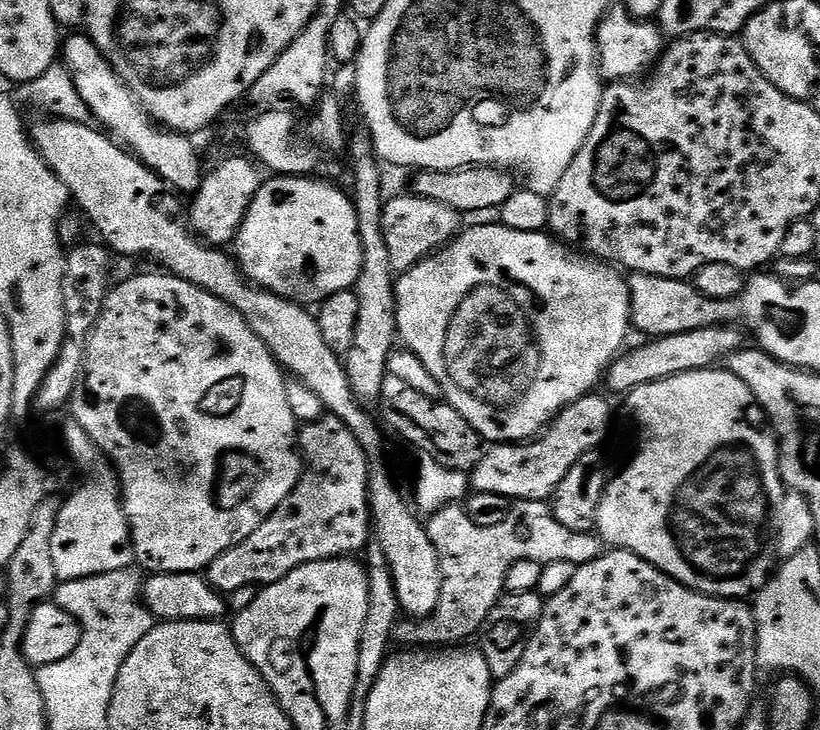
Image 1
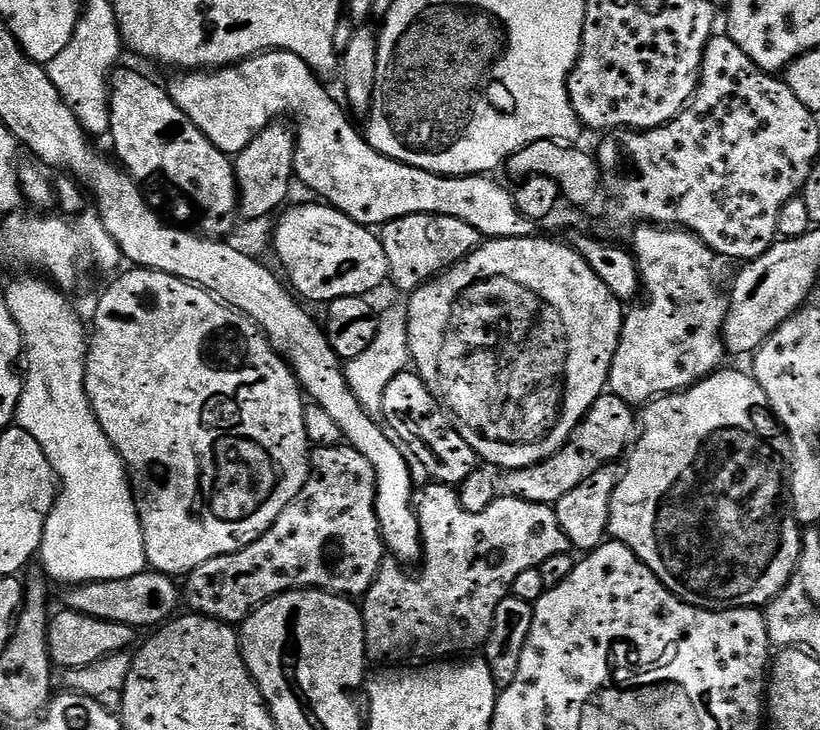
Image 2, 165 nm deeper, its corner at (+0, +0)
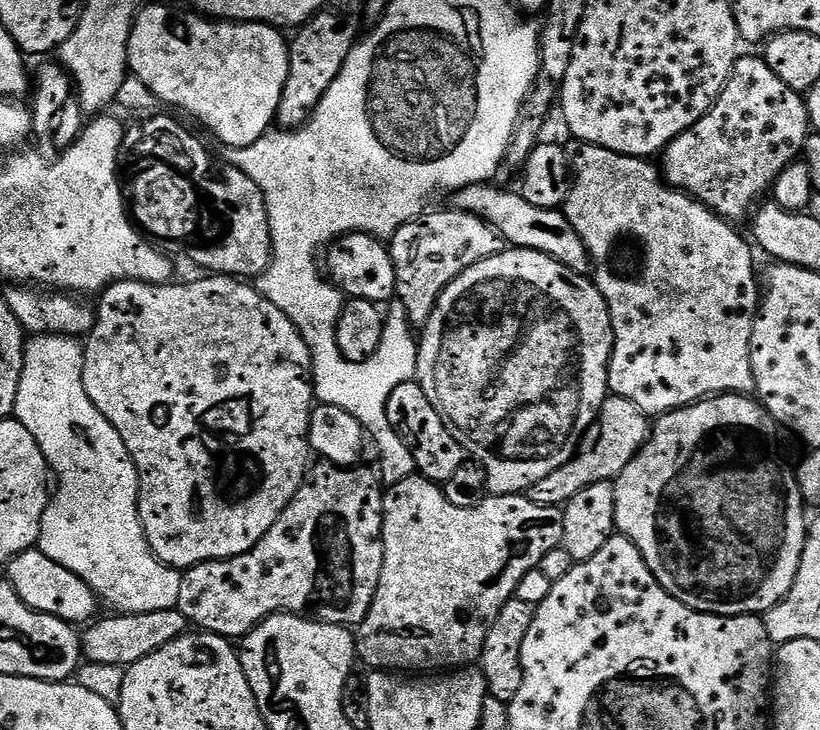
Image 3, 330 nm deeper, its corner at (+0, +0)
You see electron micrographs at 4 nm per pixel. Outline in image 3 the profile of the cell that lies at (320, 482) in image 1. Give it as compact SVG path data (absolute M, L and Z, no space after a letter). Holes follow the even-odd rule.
M335 466L325 467L325 472L316 472L313 476L308 476L300 484L300 489L296 492L296 500L289 504L285 503L280 510L280 516L273 522L269 532L255 544L246 554L238 554L229 560L207 560L201 564L196 564L193 568L187 569L181 575L180 589L178 590L178 602L176 607L180 613L188 620L189 625L205 632L213 632L216 636L225 638L243 638L267 616L274 616L278 612L291 612L293 614L307 614L309 617L323 620L326 624L343 624L345 626L358 626L366 618L366 614L372 605L374 590L378 586L378 578L382 568L382 554L384 551L380 546L380 537L377 528L377 513L372 513L368 509L368 488L355 476L355 471L347 468Z

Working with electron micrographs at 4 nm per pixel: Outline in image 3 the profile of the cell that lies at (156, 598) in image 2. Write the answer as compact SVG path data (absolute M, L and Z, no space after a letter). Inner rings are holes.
M39 547L27 548L22 554L8 560L6 570L7 582L16 591L18 598L42 614L50 614L73 626L87 625L97 615L95 606L98 605L98 598L95 592L76 574L66 570L66 566L58 566L58 562L51 560Z

